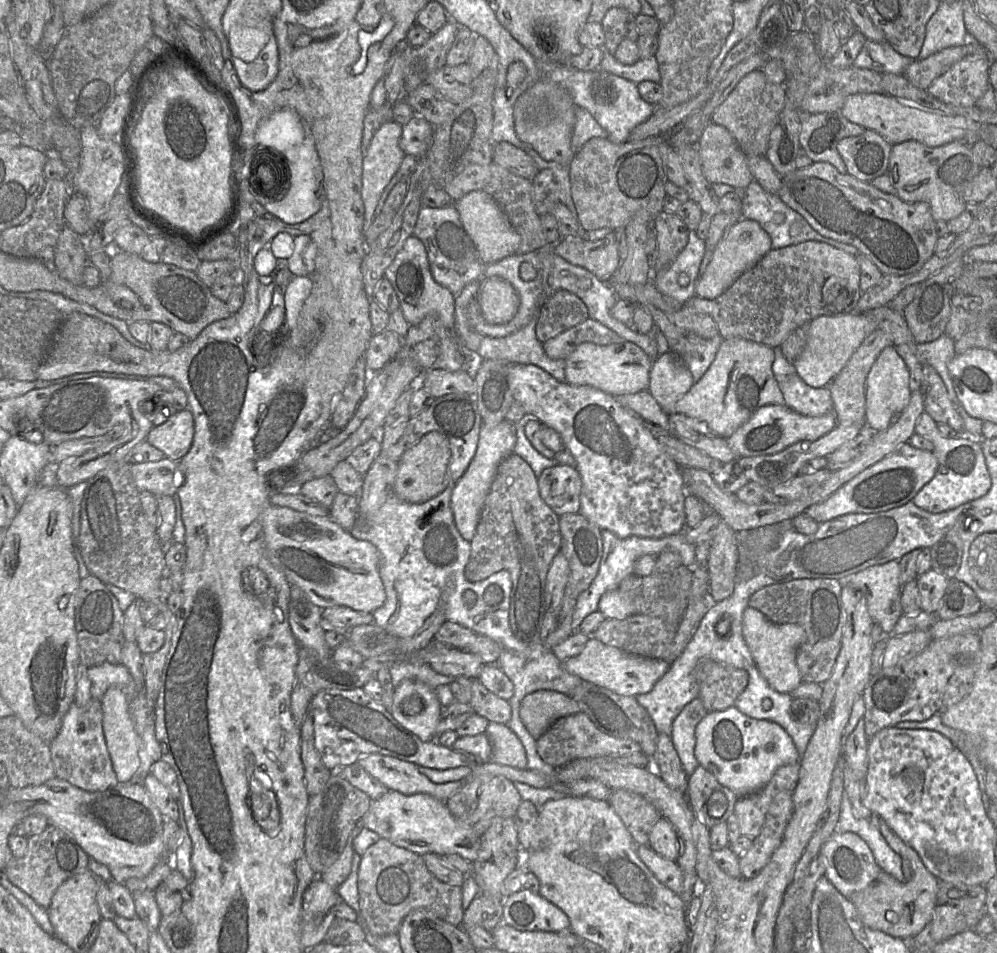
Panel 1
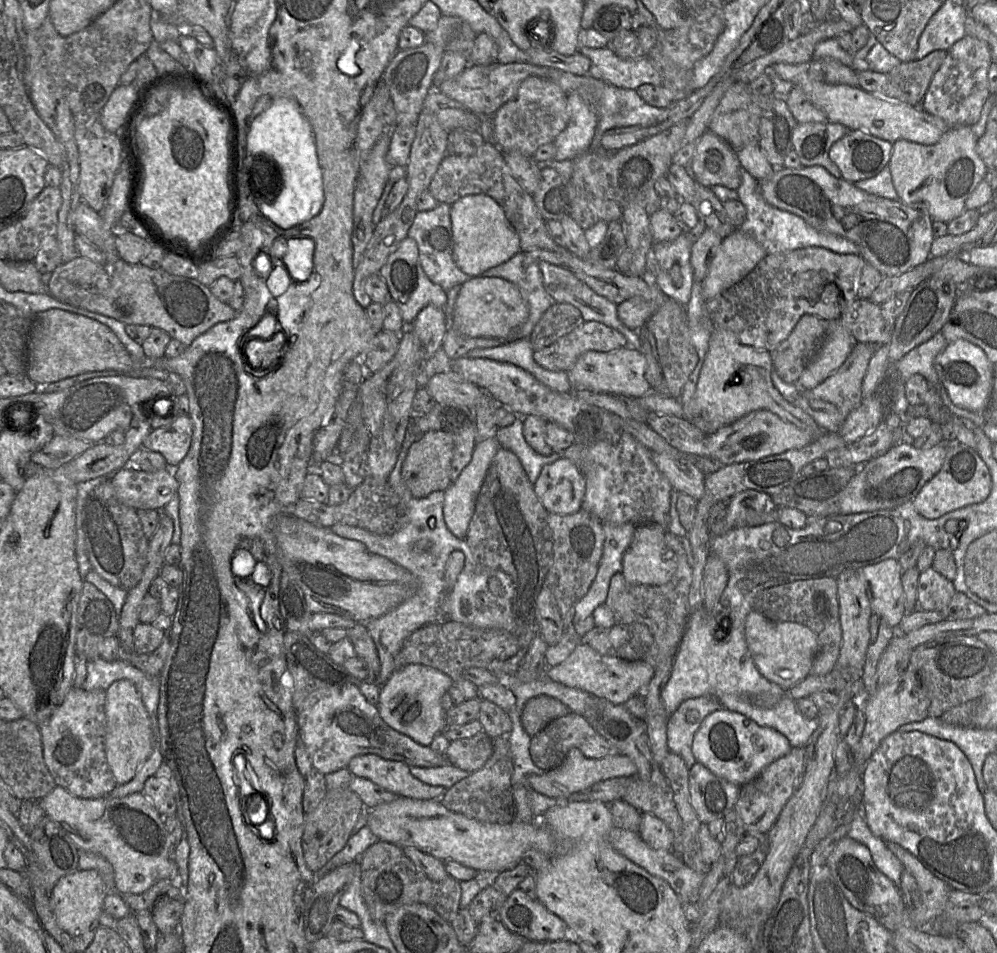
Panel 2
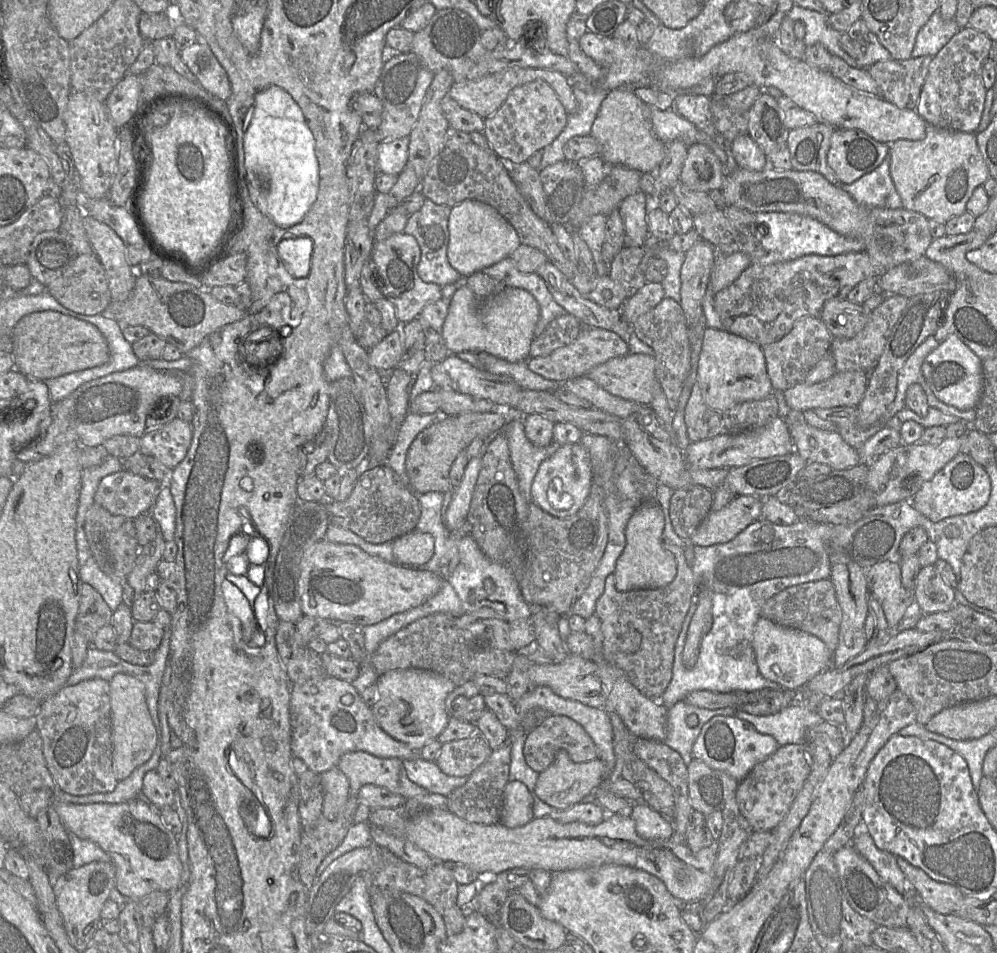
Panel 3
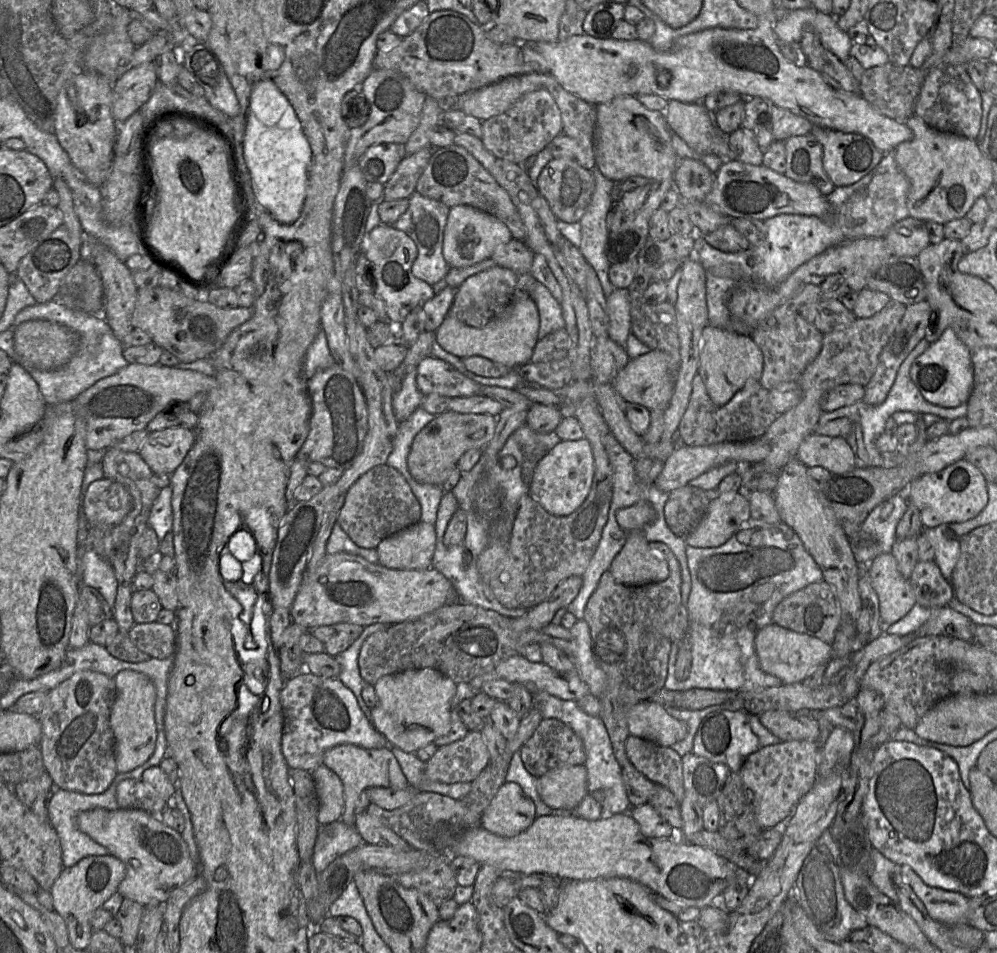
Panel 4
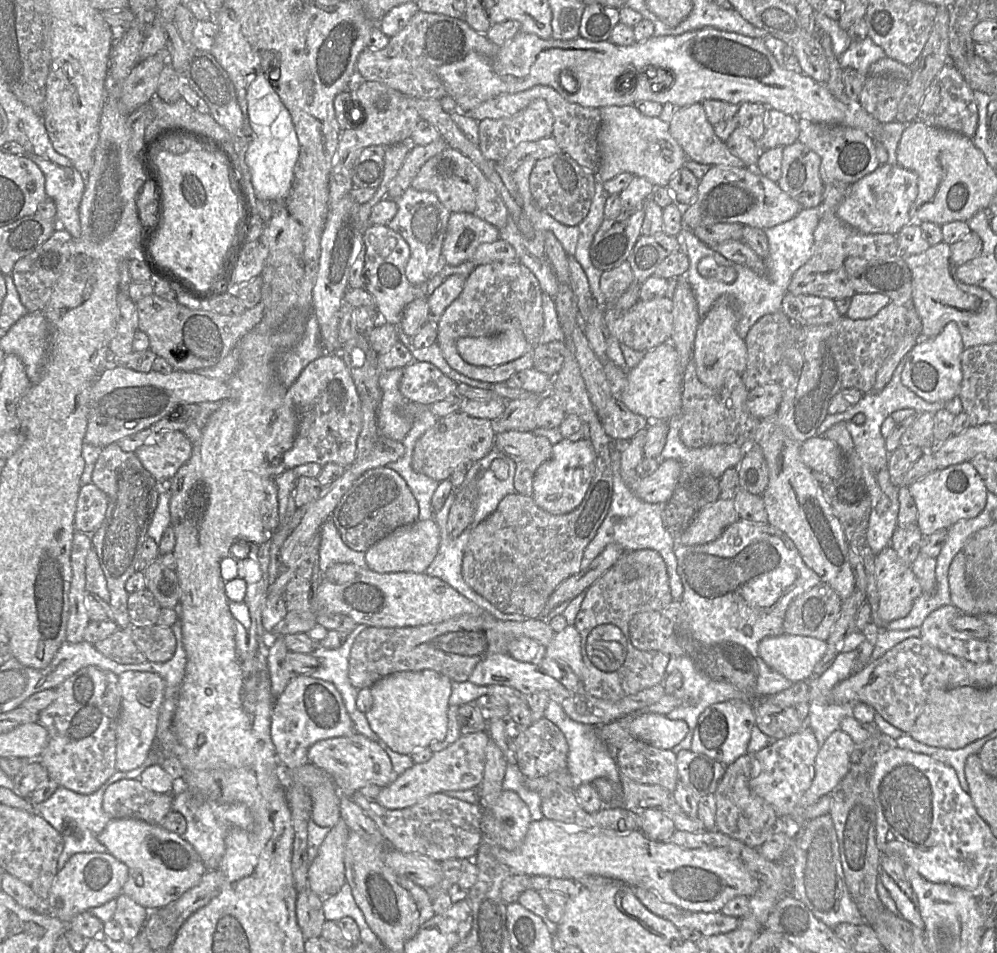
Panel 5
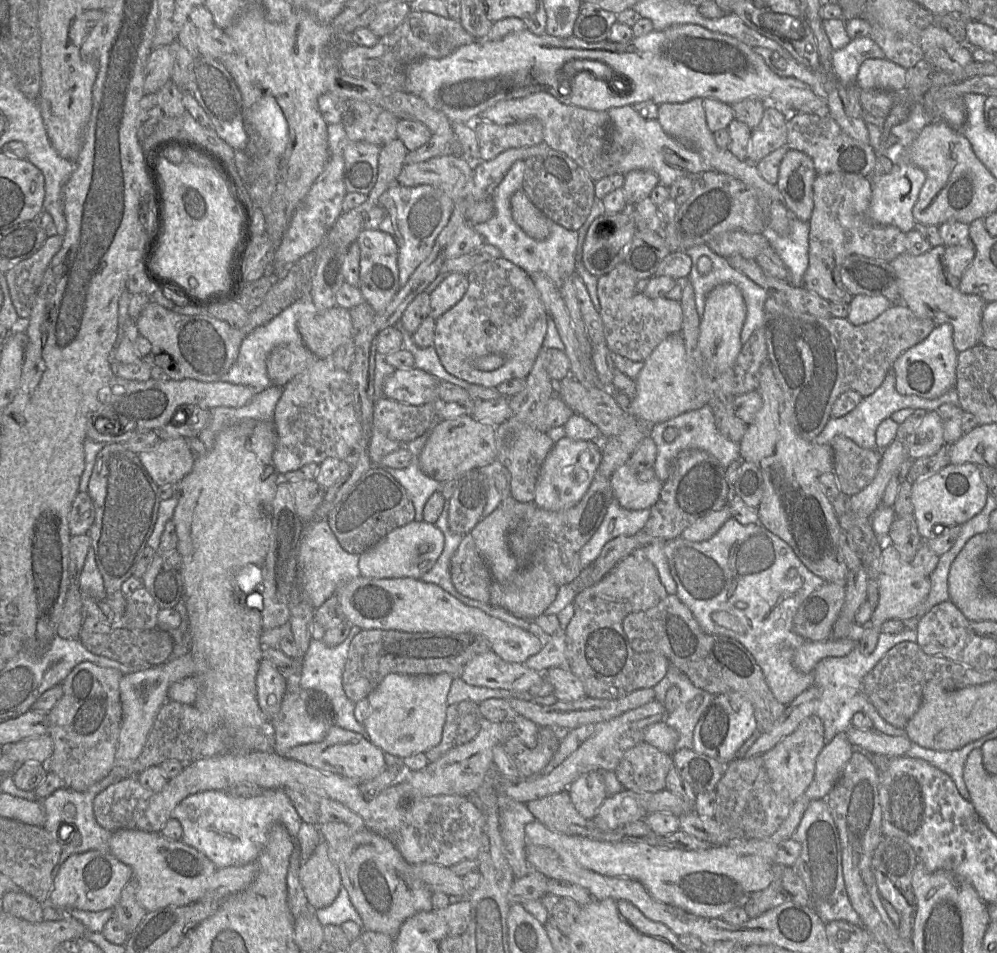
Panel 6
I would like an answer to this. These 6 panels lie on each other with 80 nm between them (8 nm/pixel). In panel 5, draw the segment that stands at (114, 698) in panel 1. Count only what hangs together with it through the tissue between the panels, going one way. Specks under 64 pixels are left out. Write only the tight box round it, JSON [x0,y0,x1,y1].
[116,671,165,771]

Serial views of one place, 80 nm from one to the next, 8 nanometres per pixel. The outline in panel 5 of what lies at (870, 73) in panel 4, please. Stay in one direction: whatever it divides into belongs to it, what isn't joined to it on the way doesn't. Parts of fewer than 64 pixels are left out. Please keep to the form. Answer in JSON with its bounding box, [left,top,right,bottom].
[859,74,910,123]

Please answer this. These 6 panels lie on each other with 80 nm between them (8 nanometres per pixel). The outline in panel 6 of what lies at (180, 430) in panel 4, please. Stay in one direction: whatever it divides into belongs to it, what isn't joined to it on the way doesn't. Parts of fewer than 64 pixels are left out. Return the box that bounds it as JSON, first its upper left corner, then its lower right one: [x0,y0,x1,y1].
[137,437,195,486]

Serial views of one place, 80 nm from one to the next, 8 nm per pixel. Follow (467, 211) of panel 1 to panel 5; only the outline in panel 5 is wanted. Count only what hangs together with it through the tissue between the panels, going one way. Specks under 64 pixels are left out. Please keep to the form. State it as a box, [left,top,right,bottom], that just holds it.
[442,213,500,266]

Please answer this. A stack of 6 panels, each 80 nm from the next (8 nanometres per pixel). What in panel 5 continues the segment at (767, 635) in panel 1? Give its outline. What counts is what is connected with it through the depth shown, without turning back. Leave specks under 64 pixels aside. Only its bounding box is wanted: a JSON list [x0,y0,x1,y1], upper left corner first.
[758,633,826,683]

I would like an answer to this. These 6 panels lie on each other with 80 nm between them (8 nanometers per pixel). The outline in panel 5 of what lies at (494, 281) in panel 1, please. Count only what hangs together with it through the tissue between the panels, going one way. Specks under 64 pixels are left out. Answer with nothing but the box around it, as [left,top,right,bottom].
[457,328,529,366]

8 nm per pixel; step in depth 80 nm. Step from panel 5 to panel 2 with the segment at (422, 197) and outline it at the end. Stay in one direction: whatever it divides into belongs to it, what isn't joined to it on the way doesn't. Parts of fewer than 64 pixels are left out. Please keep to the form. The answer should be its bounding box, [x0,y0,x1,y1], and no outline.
[408,203,470,292]

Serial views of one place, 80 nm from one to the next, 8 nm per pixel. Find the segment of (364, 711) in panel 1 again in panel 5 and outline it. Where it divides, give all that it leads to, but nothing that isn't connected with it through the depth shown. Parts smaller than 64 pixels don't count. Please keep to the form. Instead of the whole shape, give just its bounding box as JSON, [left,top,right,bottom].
[271,675,354,770]

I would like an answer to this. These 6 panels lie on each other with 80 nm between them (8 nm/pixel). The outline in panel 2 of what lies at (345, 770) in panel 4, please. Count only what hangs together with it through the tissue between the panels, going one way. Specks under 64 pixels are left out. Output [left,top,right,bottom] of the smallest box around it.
[347,754,447,800]

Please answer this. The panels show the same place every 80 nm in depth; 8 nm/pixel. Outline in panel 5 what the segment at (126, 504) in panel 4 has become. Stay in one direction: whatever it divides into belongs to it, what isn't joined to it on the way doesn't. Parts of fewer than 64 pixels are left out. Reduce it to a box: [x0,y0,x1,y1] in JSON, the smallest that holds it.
[74,485,107,534]

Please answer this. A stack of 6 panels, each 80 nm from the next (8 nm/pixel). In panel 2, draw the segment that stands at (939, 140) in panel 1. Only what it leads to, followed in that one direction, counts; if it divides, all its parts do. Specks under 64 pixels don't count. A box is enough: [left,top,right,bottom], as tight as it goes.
[771,62,947,145]

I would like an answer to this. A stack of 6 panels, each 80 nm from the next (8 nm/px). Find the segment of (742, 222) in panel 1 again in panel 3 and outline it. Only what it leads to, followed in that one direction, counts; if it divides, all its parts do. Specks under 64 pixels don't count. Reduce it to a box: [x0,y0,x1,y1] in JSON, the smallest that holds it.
[707,252,751,293]

